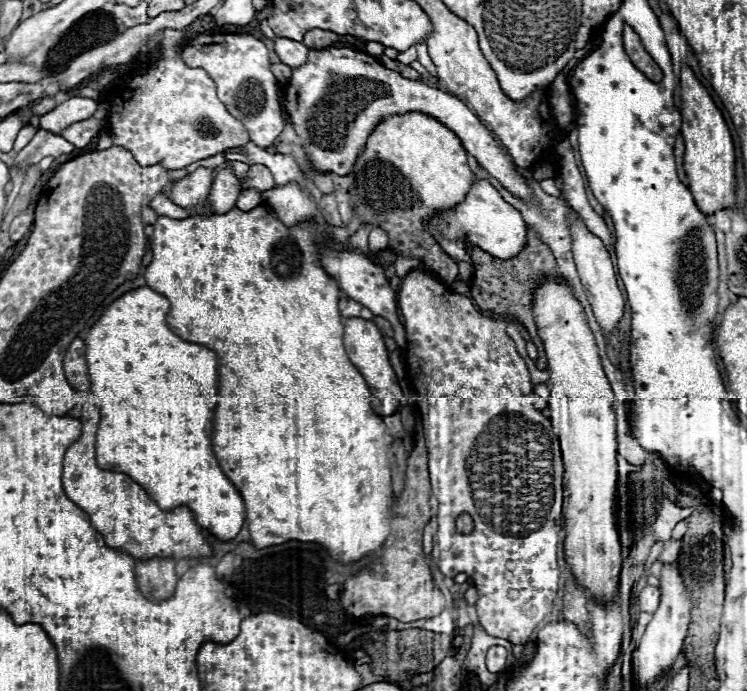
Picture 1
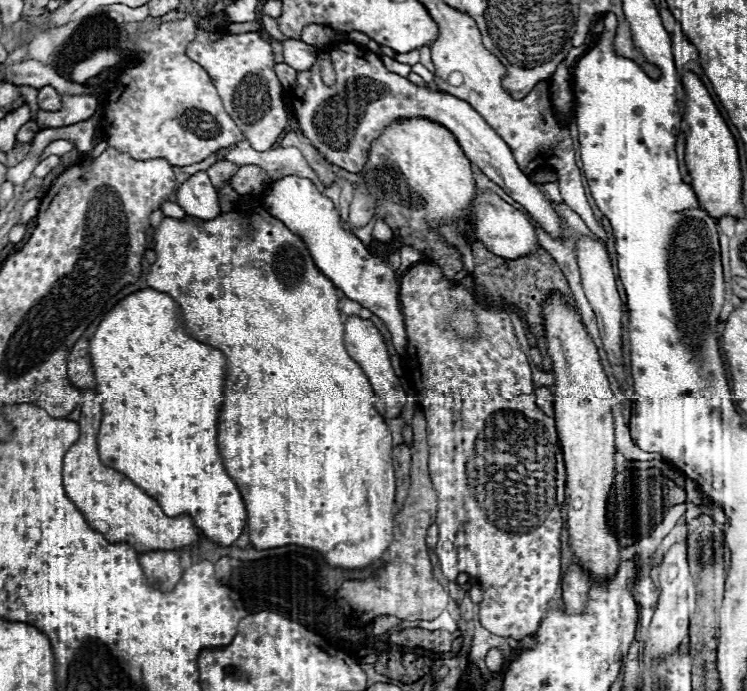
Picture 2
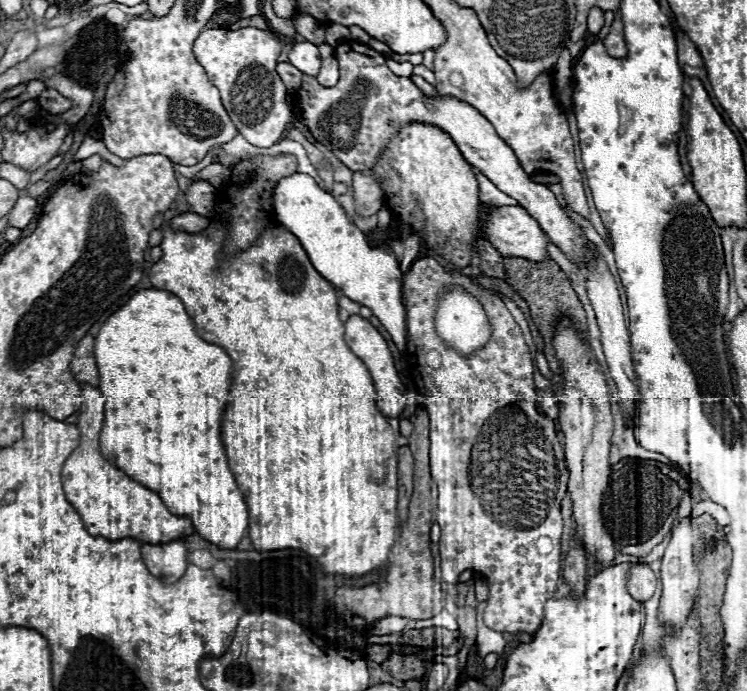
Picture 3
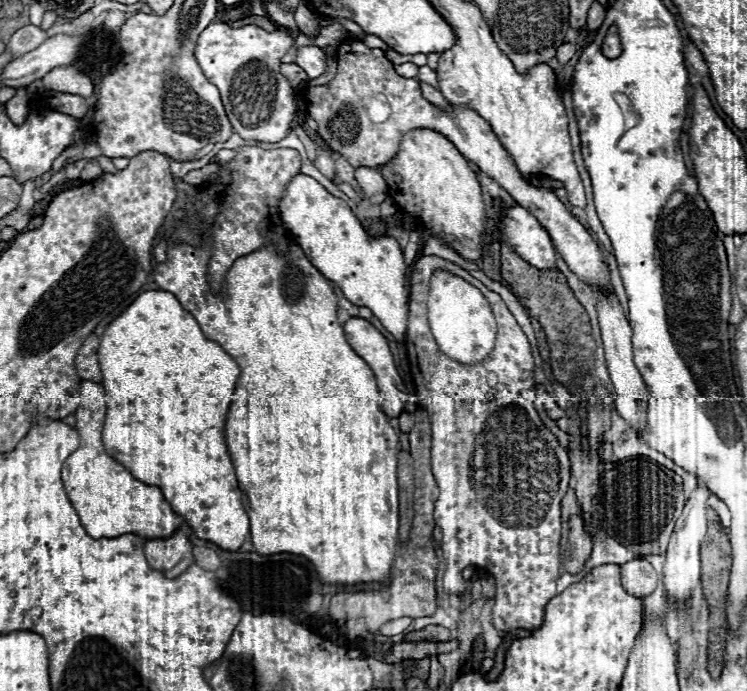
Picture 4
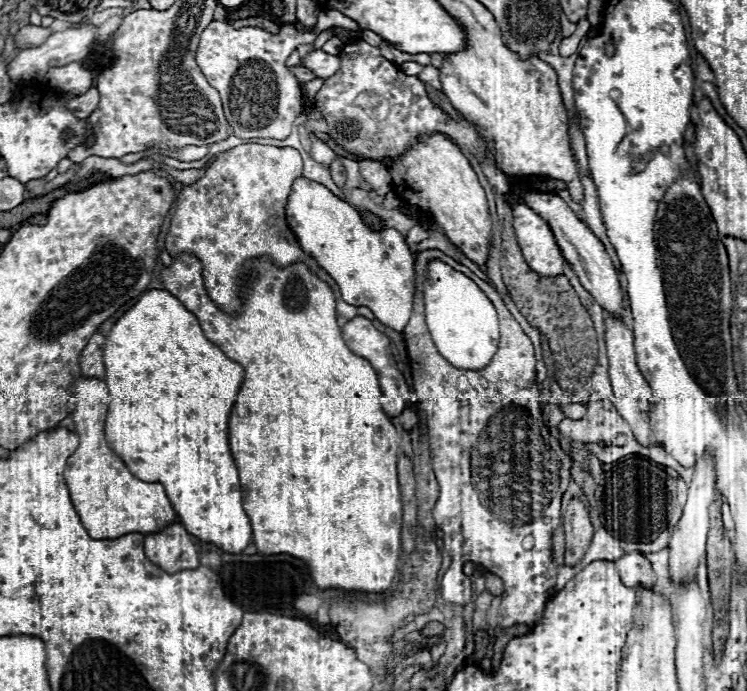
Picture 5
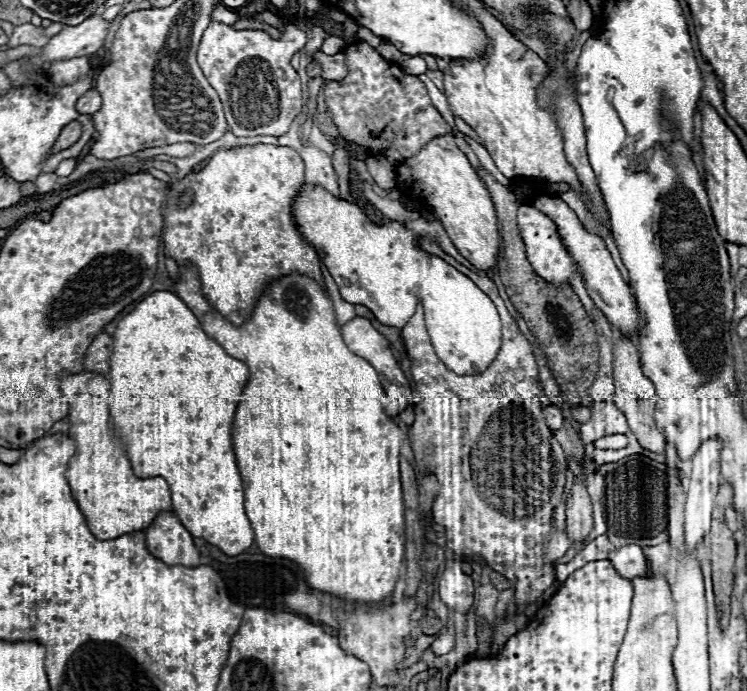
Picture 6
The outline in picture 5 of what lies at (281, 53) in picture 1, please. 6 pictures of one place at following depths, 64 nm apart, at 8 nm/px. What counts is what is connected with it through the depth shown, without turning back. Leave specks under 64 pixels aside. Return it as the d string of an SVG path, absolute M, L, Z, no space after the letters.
M314 48L314 50L310 50L306 54L302 66L308 68L310 72L314 72L314 76L326 80L326 78L330 78L330 76L334 76L338 72L340 58L338 56L330 56L324 50L320 50L320 48Z

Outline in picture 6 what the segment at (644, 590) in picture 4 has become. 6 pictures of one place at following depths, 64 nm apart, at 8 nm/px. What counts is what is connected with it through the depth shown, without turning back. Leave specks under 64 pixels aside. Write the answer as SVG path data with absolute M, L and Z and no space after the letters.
M634 544L614 550L608 560L614 564L616 572L622 578L628 578L628 580L642 578L642 576L648 578L648 574L652 574L650 564L648 564L646 556L642 554L642 548L640 546L634 546Z

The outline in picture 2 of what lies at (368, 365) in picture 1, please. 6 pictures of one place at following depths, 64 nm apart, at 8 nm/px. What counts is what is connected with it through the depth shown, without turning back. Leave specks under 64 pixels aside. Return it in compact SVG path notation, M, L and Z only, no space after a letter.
M350 316L350 318L346 320L344 346L346 346L348 354L350 354L350 358L352 358L354 362L358 362L360 368L364 370L364 374L368 376L370 386L372 386L372 392L374 392L374 396L376 396L376 400L374 400L376 410L378 410L384 418L394 418L394 416L398 416L400 410L402 410L402 406L404 406L404 400L402 400L402 394L398 396L398 376L396 376L394 370L392 370L390 356L388 356L384 338L382 338L382 334L378 332L378 328L376 328L370 320L362 320L362 318L358 318L358 316Z

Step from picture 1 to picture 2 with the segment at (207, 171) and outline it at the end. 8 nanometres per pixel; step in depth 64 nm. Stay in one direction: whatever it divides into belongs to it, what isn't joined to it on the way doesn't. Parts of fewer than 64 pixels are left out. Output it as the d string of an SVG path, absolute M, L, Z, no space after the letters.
M204 170L192 174L176 188L176 202L188 216L196 216L200 220L212 220L220 214L216 190Z

